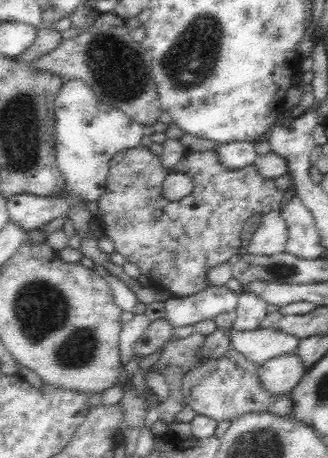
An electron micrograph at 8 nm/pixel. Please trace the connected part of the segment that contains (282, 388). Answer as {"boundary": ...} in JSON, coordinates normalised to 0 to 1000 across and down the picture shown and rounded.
{"boundary":[[[902,769],[838,777],[787,803],[799,843],[841,865],[881,865],[936,808]]]}

